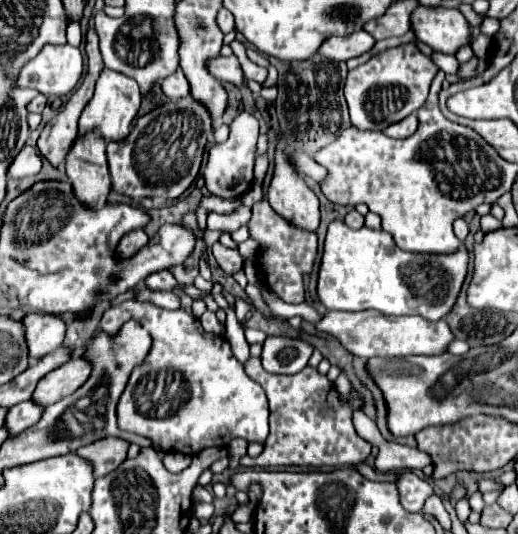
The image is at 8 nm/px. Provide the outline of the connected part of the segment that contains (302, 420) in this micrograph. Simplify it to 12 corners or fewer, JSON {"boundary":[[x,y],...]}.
{"boundary":[[246,362],[270,402],[270,436],[240,466],[346,466],[370,444],[362,406],[306,366]]}

